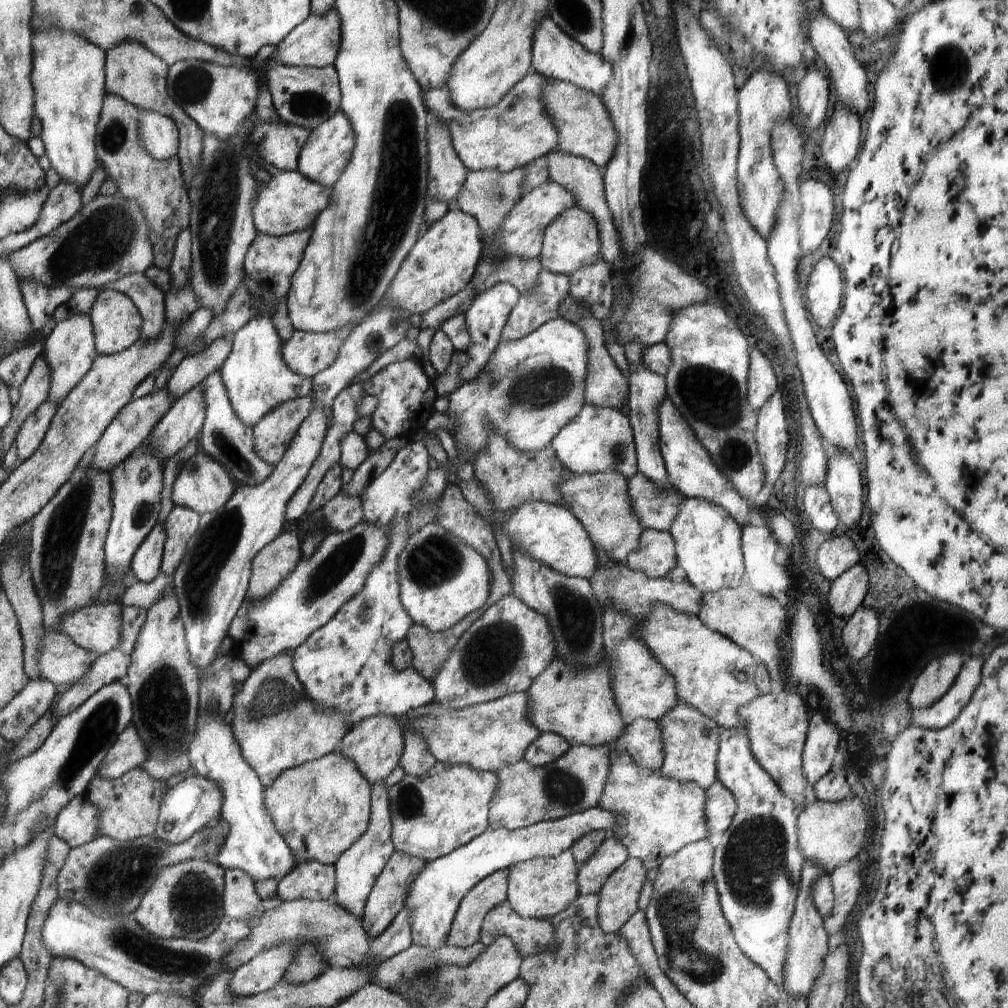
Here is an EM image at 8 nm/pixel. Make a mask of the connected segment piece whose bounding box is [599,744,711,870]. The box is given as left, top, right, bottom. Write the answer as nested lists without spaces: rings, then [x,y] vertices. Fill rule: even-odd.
[[[612,747],[611,777],[599,806],[620,814],[620,826],[612,834],[627,847],[630,856],[640,858],[647,870],[658,869],[668,856],[711,835],[707,818],[707,792],[695,782],[668,778],[657,770],[638,766]]]

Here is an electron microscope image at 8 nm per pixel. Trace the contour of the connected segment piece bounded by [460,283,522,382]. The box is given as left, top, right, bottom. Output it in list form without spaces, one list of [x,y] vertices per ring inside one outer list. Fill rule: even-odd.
[[[500,283],[491,286],[490,290],[486,290],[484,294],[478,294],[474,300],[471,300],[468,310],[464,312],[470,336],[470,348],[468,348],[466,353],[470,360],[460,370],[460,378],[462,378],[463,382],[474,380],[483,372],[483,368],[488,364],[490,356],[494,354],[496,346],[503,339],[503,329],[507,326],[508,317],[514,312],[514,308],[521,296],[521,292],[516,290],[515,286]]]

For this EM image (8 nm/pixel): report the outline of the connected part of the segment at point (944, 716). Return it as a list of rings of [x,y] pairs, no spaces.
[[[968,658],[962,665],[950,690],[928,708],[912,709],[912,724],[920,728],[940,730],[958,718],[962,708],[968,704],[974,690],[980,686],[982,658]]]

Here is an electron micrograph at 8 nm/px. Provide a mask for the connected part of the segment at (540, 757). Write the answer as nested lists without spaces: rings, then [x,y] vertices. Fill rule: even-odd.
[[[541,732],[539,738],[527,749],[523,760],[535,767],[546,766],[558,761],[570,748],[571,744],[559,734]]]

